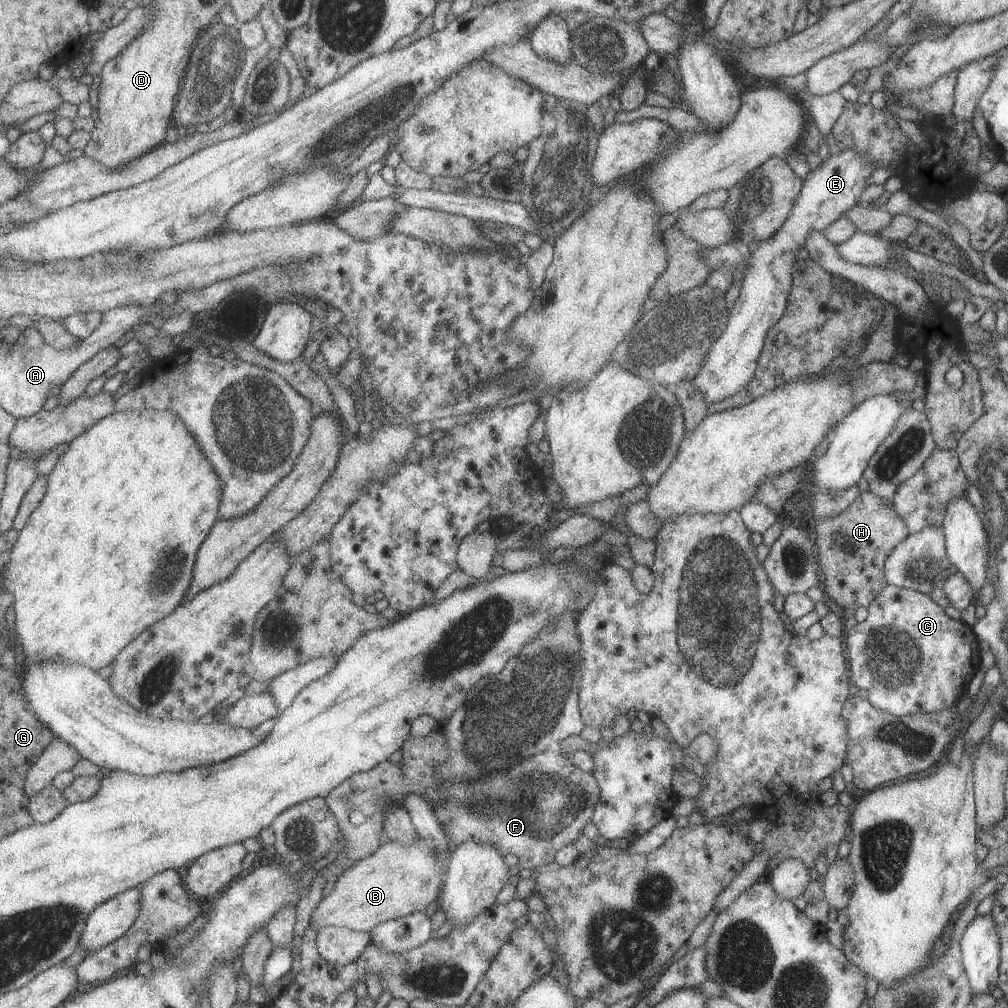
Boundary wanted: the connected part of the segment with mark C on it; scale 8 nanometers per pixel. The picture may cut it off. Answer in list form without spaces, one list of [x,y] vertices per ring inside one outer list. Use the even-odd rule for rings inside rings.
[[[886,584],[881,589],[881,592],[876,594],[876,597],[871,601],[867,610],[868,615],[865,620],[858,622],[850,629],[845,629],[845,646],[847,647],[847,656],[849,656],[847,662],[849,662],[850,682],[851,684],[855,684],[855,687],[863,688],[863,690],[867,692],[866,699],[871,703],[871,706],[884,713],[900,717],[917,713],[933,714],[937,711],[949,708],[951,705],[957,704],[958,700],[965,695],[969,681],[979,670],[979,664],[981,664],[980,640],[973,634],[971,627],[962,620],[951,619],[945,614],[941,606],[931,600],[929,595],[889,584]]]

